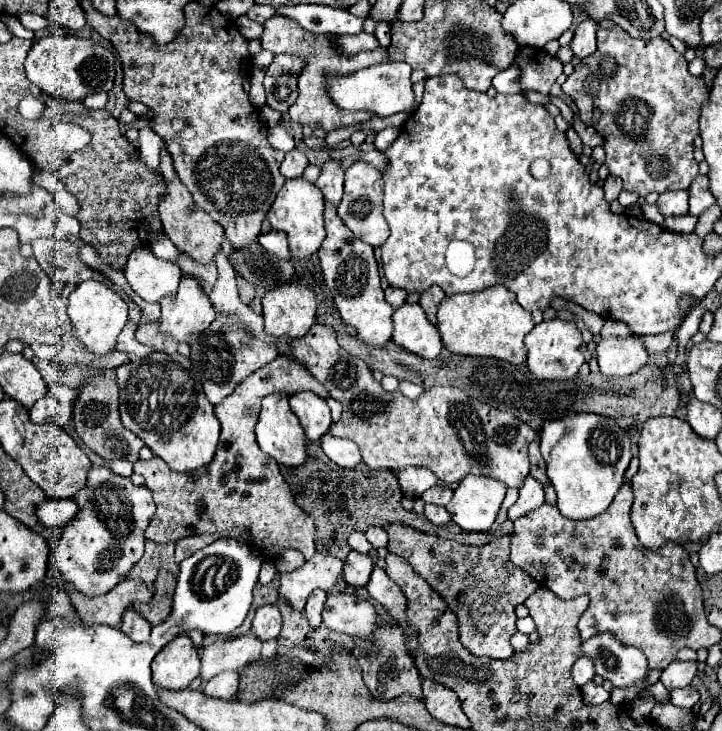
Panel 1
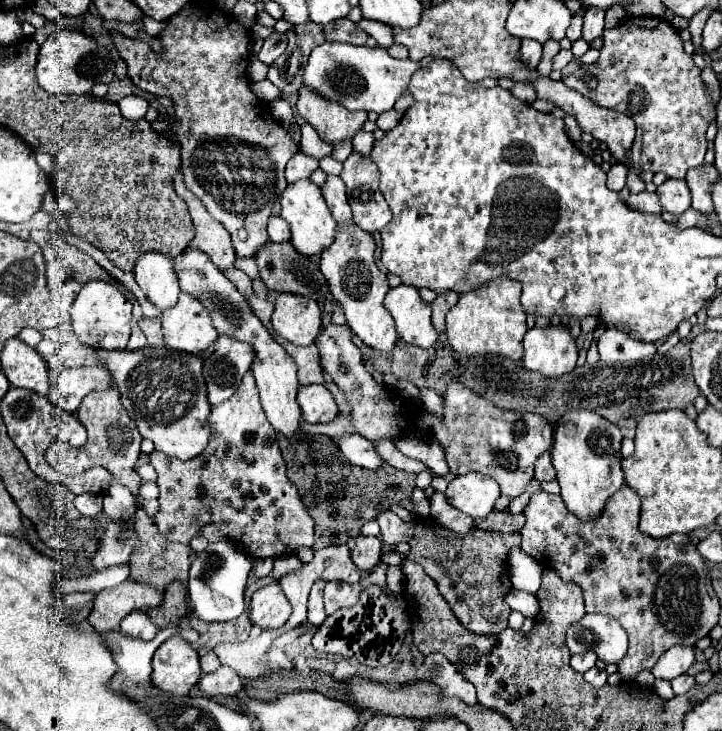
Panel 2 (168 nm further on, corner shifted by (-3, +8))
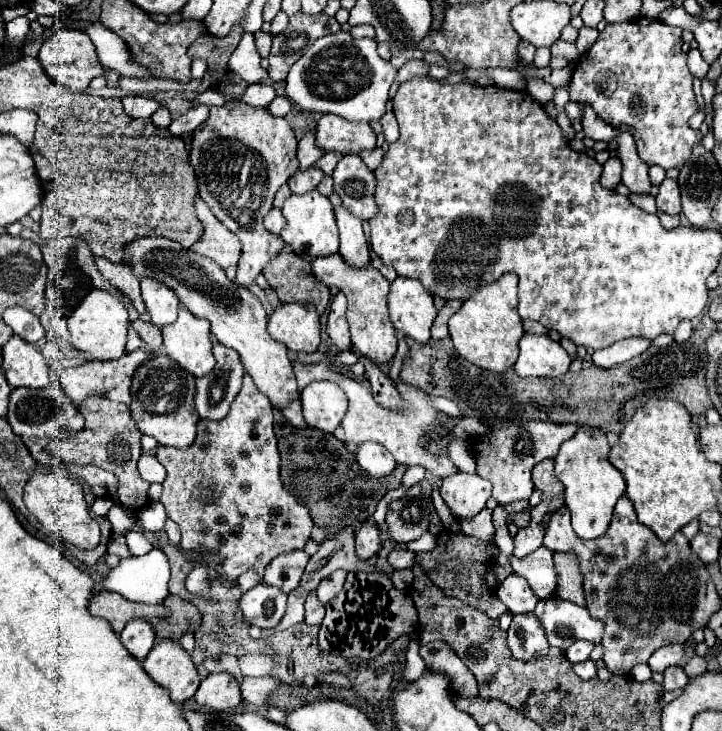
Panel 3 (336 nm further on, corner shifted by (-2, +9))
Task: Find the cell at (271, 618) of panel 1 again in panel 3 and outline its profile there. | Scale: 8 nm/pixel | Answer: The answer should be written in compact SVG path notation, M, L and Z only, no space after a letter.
M258 583L238 601L244 619L256 627L276 627L286 611L286 593L278 587Z

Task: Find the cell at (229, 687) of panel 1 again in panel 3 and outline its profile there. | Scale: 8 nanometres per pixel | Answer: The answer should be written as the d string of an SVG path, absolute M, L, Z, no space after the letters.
M212 673L202 679L194 699L202 707L210 707L214 711L226 713L226 711L234 711L240 705L242 695L240 695L240 687L238 687L236 679L232 679L232 675Z

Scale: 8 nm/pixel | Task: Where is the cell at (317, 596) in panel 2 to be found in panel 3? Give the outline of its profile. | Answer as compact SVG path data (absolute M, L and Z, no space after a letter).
M310 591L306 597L306 619L304 619L304 623L320 625L322 619L324 619L324 605L318 601L316 591Z

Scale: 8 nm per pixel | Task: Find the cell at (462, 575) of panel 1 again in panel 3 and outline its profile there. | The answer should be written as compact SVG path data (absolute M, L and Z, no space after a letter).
M444 529L444 531L440 531L438 543L432 551L418 553L418 563L426 571L426 575L432 579L432 583L438 585L448 597L456 597L460 601L466 601L466 603L482 609L490 619L496 619L502 613L506 613L508 609L502 601L498 601L494 591L490 591L486 587L484 579L480 577L480 573L484 573L490 567L486 545L488 543L476 541L468 535L456 535L456 533L450 533Z

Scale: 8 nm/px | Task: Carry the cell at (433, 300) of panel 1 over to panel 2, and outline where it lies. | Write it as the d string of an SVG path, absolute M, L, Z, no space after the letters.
M449 290L449 292L443 292L439 294L433 302L431 302L431 308L433 308L433 326L437 328L437 332L443 332L445 330L445 314L451 306L455 306L459 294Z

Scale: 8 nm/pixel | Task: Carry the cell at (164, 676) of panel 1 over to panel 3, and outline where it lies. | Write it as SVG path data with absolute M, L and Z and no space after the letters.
M156 641L142 667L178 705L192 699L200 685L200 673L192 657L176 641Z

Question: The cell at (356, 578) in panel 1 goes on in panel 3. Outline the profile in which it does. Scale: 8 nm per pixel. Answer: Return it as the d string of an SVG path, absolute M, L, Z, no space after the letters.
M366 521L356 533L356 553L366 561L374 557L378 551L380 551L380 531L374 523Z

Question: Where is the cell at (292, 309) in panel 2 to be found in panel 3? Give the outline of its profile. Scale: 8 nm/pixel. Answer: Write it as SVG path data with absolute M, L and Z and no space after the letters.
M280 305L268 317L268 331L296 353L314 353L320 345L320 317L314 305Z

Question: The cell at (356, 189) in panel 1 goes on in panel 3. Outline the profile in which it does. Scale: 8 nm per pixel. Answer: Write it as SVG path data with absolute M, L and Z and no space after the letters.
M344 155L336 165L332 179L334 191L340 195L344 207L354 217L370 221L370 217L374 217L374 213L378 211L374 201L376 181L364 161L354 155Z

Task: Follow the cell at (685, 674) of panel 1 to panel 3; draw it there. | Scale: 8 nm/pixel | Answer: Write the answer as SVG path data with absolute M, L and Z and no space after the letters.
M666 645L652 653L652 657L648 659L648 665L652 671L662 673L662 669L670 665L680 665L682 659L684 659L684 645Z

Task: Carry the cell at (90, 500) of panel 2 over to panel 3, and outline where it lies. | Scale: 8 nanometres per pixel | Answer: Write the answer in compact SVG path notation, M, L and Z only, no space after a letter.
M96 497L94 505L92 505L92 511L94 511L94 515L104 517L104 515L110 511L112 505L114 505L114 501L112 501L110 497Z

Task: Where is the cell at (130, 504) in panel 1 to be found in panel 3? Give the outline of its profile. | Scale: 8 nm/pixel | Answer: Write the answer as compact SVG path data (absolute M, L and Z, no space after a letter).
M112 535L110 539L110 545L108 545L108 553L110 555L118 555L118 557L130 557L130 549L126 545L126 539L124 535Z

